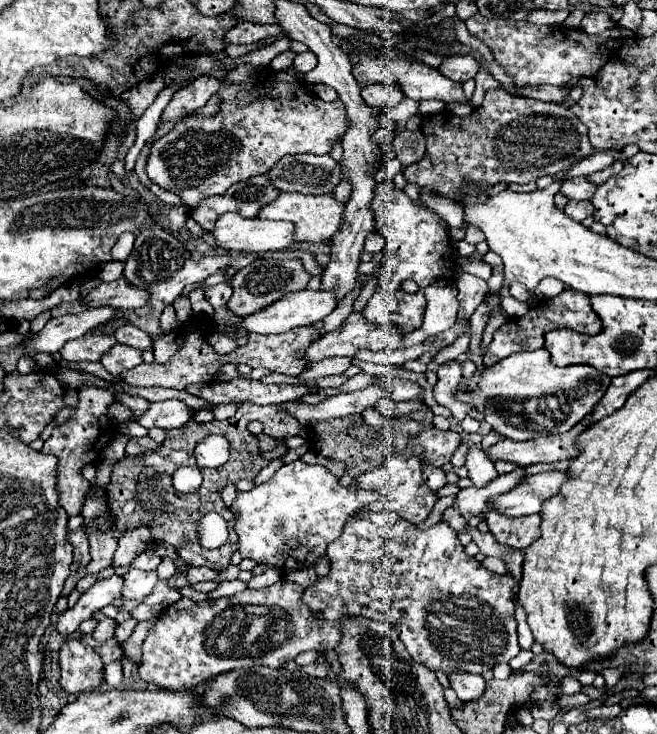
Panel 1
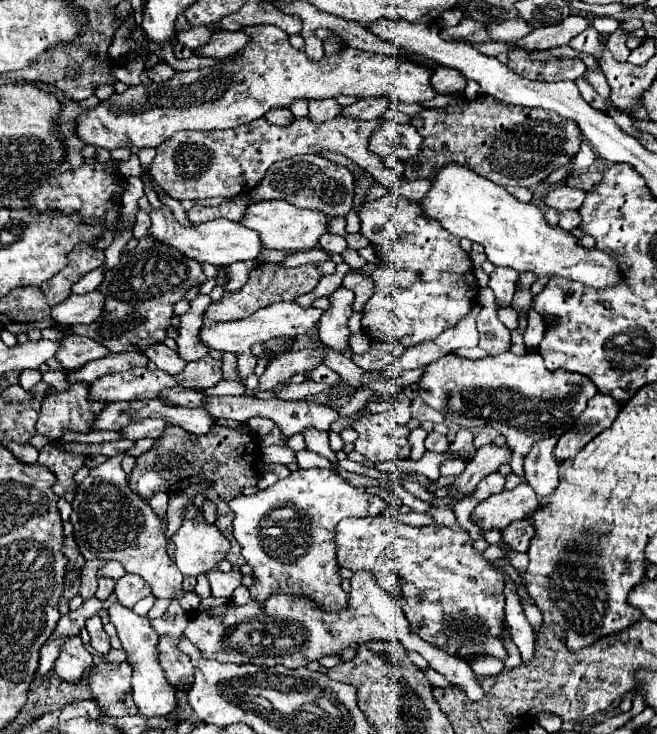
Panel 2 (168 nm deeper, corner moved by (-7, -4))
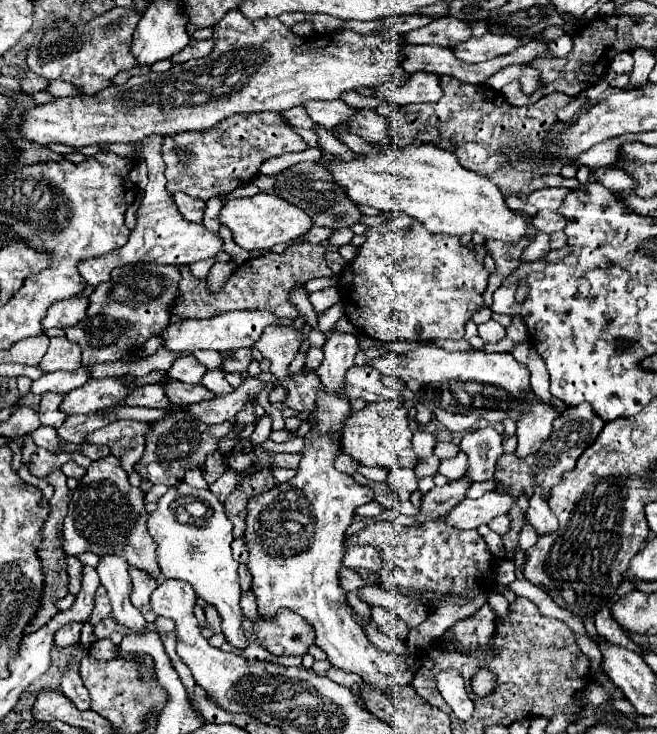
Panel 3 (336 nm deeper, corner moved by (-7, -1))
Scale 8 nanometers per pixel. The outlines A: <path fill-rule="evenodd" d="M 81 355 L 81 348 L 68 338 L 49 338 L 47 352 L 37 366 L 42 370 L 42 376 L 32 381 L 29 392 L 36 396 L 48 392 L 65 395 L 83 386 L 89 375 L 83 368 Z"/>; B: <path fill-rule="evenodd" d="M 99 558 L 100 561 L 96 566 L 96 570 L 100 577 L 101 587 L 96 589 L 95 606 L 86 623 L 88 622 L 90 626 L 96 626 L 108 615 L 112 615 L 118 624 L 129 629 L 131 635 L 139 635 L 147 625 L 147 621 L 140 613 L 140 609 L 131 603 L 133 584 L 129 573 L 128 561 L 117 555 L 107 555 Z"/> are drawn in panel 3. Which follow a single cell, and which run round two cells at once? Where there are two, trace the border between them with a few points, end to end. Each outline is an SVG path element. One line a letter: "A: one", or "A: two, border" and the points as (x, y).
A: two, border (82, 366), (80, 365), (73, 370), (56, 370), (42, 373)
B: two, border (101, 587), (106, 590), (109, 598), (111, 614)

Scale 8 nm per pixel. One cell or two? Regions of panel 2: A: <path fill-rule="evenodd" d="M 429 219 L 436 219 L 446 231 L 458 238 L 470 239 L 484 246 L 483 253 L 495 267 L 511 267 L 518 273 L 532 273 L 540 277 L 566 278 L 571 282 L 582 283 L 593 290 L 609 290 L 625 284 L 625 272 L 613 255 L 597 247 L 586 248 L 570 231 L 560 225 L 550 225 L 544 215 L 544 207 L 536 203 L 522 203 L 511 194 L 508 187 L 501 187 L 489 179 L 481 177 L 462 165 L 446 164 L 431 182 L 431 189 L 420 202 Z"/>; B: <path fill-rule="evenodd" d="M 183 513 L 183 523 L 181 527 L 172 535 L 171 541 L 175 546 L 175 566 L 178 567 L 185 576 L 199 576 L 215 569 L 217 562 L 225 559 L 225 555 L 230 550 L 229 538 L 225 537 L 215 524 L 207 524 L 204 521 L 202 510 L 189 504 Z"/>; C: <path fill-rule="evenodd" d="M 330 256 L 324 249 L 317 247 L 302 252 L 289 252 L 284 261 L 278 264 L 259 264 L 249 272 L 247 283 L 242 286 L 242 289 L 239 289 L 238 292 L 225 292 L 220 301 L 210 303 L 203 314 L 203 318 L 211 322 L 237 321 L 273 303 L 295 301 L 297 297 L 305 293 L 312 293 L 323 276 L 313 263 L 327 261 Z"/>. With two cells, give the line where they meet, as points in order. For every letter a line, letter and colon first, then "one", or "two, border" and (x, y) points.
A: one
B: one
C: two, border (276, 264), (282, 266), (293, 266), (303, 263), (312, 264)

